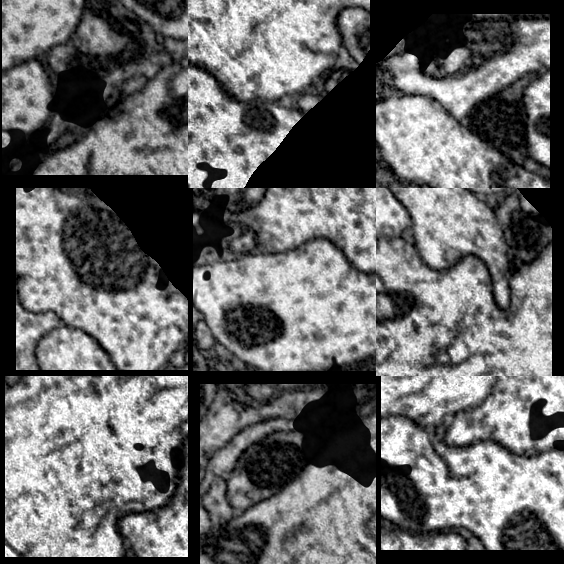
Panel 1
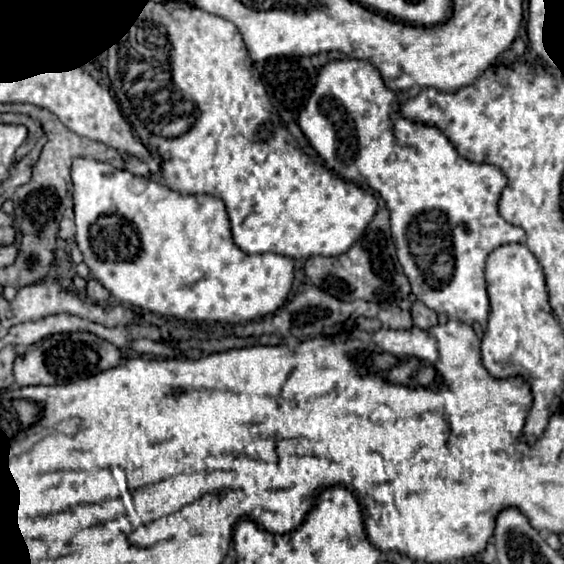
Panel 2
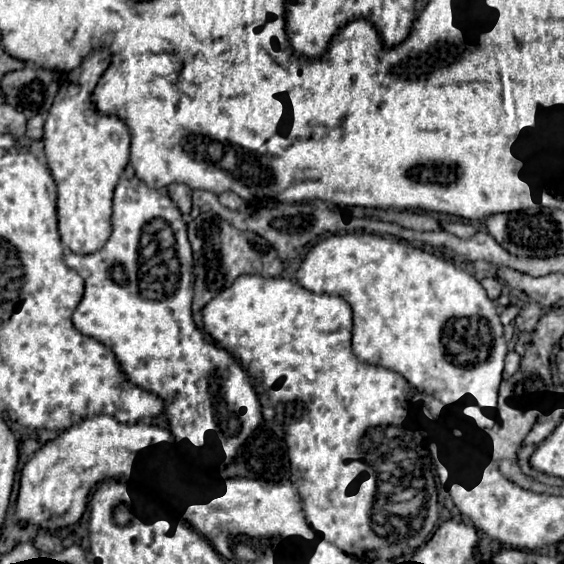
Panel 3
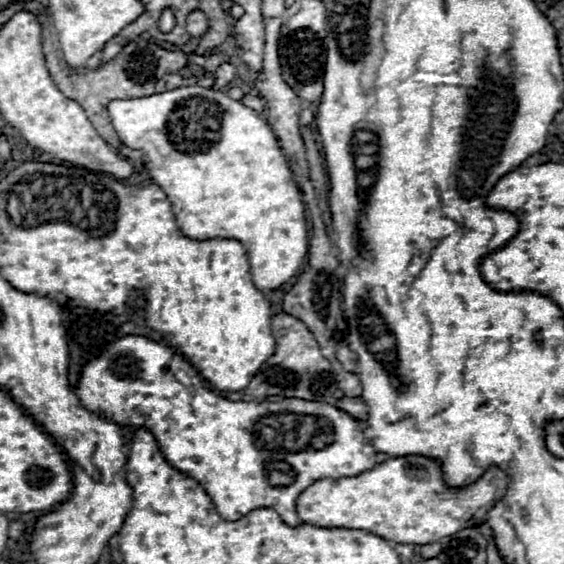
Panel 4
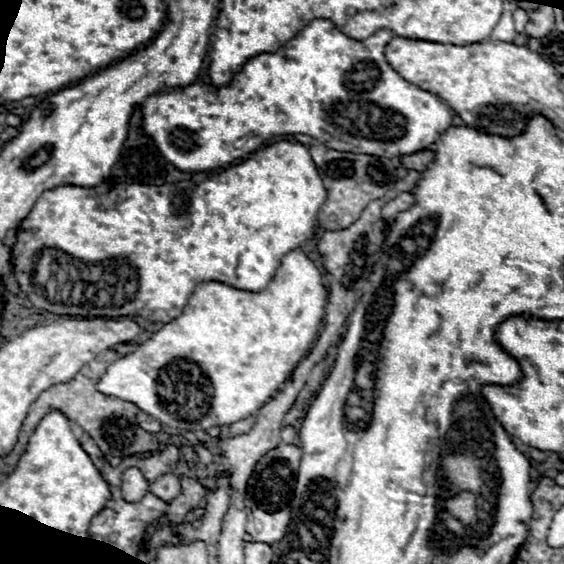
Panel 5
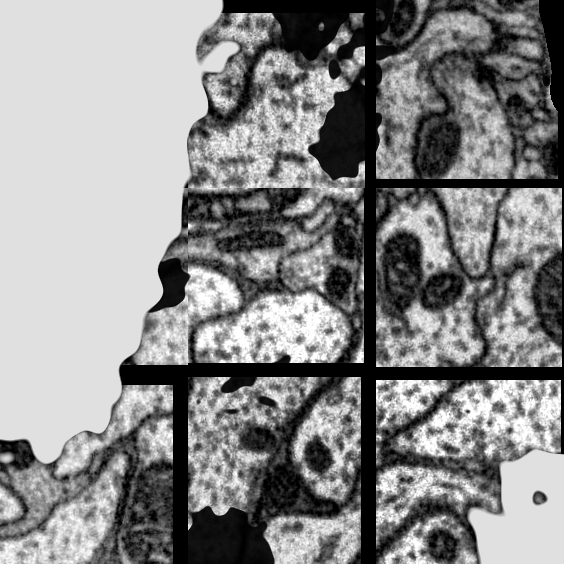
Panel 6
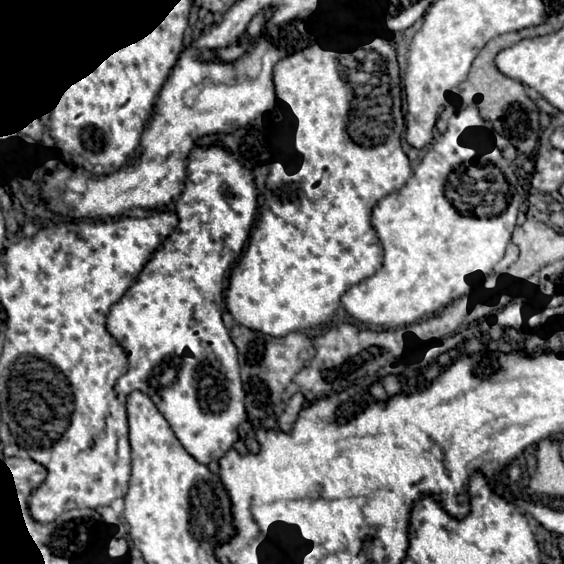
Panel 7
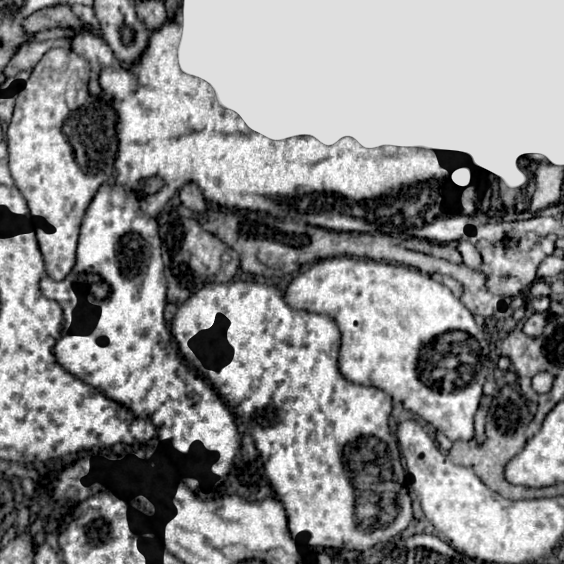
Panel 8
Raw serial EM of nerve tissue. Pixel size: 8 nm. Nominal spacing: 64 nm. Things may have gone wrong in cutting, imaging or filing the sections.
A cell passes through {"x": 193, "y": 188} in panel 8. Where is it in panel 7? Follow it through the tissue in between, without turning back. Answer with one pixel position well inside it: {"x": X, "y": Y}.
{"x": 285, "y": 422}

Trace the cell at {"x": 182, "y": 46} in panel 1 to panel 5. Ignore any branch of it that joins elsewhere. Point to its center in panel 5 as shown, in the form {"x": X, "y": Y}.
{"x": 418, "y": 161}

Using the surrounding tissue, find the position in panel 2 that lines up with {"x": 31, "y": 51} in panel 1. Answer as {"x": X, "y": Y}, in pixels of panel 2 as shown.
{"x": 294, "y": 246}

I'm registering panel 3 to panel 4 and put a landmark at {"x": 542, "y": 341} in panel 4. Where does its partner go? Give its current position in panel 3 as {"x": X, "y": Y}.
{"x": 242, "y": 3}

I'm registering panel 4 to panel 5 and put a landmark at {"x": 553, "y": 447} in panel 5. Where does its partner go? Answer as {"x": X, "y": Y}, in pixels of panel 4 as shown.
{"x": 562, "y": 164}

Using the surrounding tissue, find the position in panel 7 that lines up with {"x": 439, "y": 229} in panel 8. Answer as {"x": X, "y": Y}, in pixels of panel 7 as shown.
{"x": 514, "y": 315}

